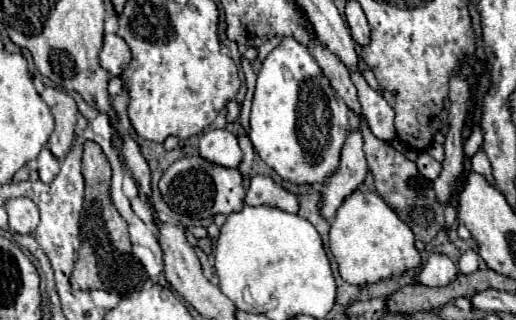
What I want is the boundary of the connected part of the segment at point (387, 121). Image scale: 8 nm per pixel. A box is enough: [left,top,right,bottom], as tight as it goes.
[352,72,396,142]

